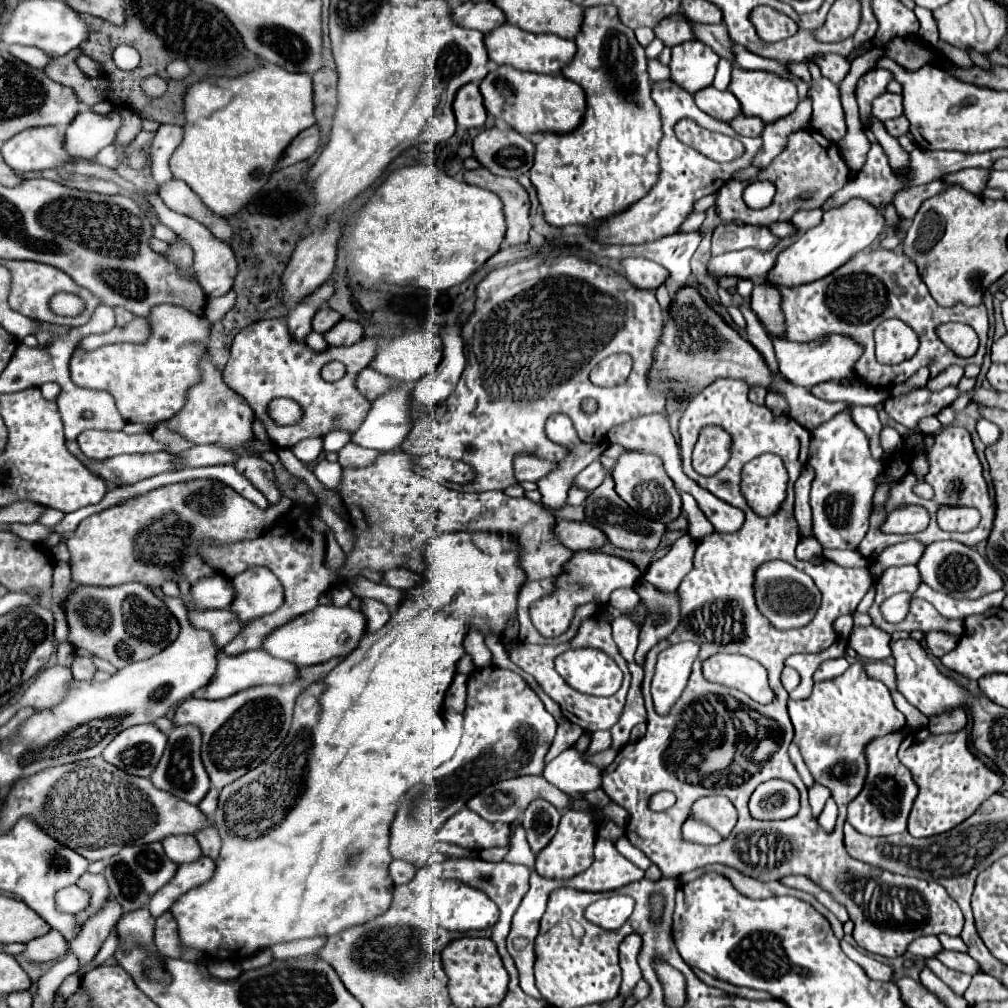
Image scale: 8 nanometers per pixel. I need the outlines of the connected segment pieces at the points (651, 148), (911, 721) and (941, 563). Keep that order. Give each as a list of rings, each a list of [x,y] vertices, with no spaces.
[[[592,6],[584,10],[582,28],[574,38],[576,54],[566,64],[560,74],[574,80],[586,92],[586,112],[580,126],[566,134],[536,132],[530,142],[536,146],[536,160],[530,168],[530,180],[536,186],[538,200],[546,222],[552,226],[580,224],[586,228],[596,228],[600,220],[610,218],[616,212],[626,210],[630,204],[648,194],[658,178],[658,142],[662,138],[660,112],[650,98],[650,78],[646,72],[644,48],[634,38],[634,30],[626,28],[618,20],[618,8],[614,6]]]
[[[892,692],[892,698],[894,698],[894,704],[896,708],[906,716],[906,730],[908,732],[914,732],[914,730],[920,730],[920,728],[928,728],[928,716],[924,716],[918,708],[910,706],[902,694],[898,692]]]
[[[952,540],[930,544],[918,562],[918,570],[930,588],[954,598],[980,598],[1002,588],[1002,576],[994,566],[990,566],[974,548]]]

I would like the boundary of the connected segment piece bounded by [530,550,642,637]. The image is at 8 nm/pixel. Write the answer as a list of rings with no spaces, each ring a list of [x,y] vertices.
[[[592,550],[574,552],[574,556],[566,562],[566,568],[562,568],[562,574],[557,577],[553,594],[530,606],[530,620],[543,636],[559,636],[569,628],[577,607],[590,602],[606,606],[610,602],[610,592],[616,590],[618,585],[632,587],[641,577],[641,572],[632,560]]]

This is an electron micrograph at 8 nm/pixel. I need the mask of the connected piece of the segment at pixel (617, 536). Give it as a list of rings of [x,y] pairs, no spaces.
[[[600,458],[602,462],[602,468],[608,472],[606,480],[588,494],[588,498],[584,500],[584,508],[586,508],[586,522],[594,524],[596,528],[600,528],[606,538],[618,546],[618,548],[626,548],[626,550],[656,550],[658,544],[660,544],[660,536],[666,534],[666,528],[662,522],[656,522],[656,520],[650,520],[650,518],[644,518],[640,516],[638,512],[634,512],[616,492],[614,492],[614,480],[610,476],[616,460],[610,460],[610,458]]]

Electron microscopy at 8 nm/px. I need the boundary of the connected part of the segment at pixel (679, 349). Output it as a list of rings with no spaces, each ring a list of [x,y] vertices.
[[[680,288],[674,296],[674,302],[664,314],[664,330],[658,340],[658,348],[654,348],[654,368],[650,368],[650,384],[654,384],[654,388],[658,388],[658,392],[662,394],[672,392],[676,400],[690,400],[702,388],[706,388],[706,384],[718,378],[728,378],[732,372],[736,372],[736,380],[744,380],[748,386],[762,386],[766,390],[778,388],[778,392],[782,392],[782,396],[786,396],[790,404],[790,416],[802,426],[824,424],[834,414],[846,408],[846,402],[820,400],[806,388],[798,388],[784,376],[770,372],[770,368],[762,360],[762,354],[734,328],[730,328],[718,312],[710,308],[698,288]]]

